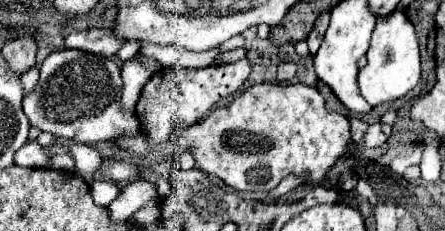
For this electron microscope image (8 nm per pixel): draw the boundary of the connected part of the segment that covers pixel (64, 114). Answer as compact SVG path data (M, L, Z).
M64 48L64 50L54 50L44 60L36 88L32 90L30 96L24 98L24 112L30 124L40 128L42 132L50 132L62 138L72 138L84 144L94 144L94 142L124 136L124 134L134 136L140 130L136 112L122 112L120 98L122 98L122 76L120 76L120 68L112 60L96 56L96 54L86 54L82 50Z

